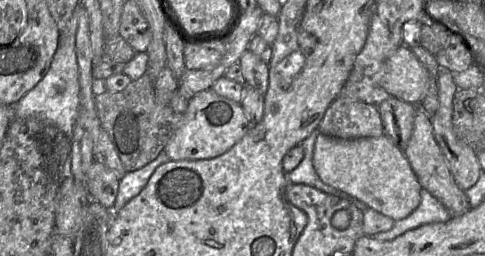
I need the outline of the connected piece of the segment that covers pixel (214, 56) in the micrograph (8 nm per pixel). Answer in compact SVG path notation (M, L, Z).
M192 42L184 44L184 60L189 70L205 70L217 66L226 52L226 43Z

